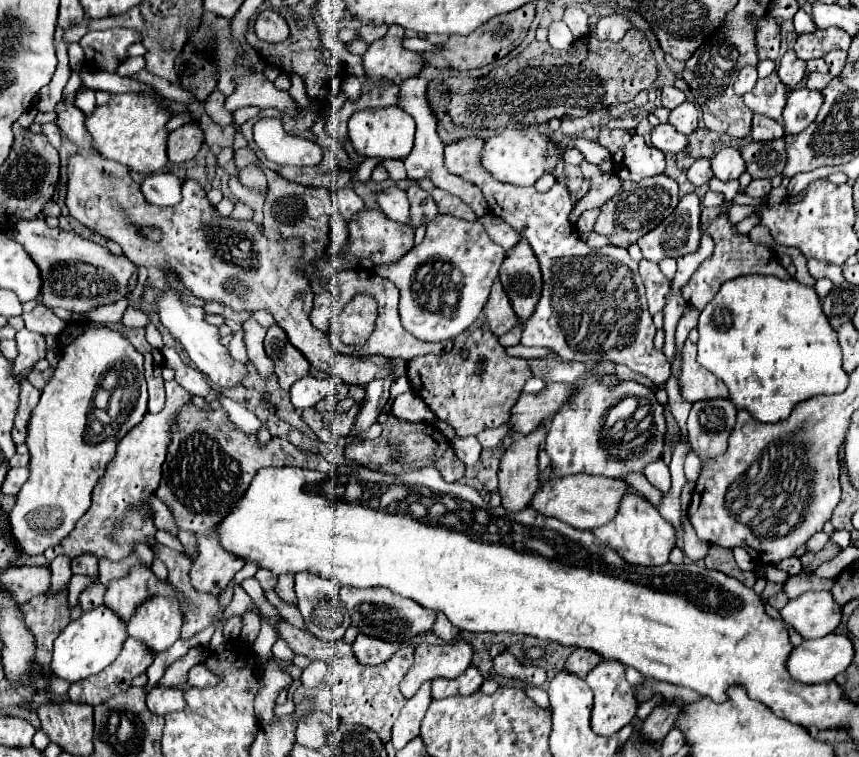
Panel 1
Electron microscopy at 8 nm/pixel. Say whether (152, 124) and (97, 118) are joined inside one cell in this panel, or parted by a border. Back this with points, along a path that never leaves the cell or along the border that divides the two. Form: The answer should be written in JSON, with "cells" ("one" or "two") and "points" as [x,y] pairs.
{"cells":"one","points":[[108,131]]}

